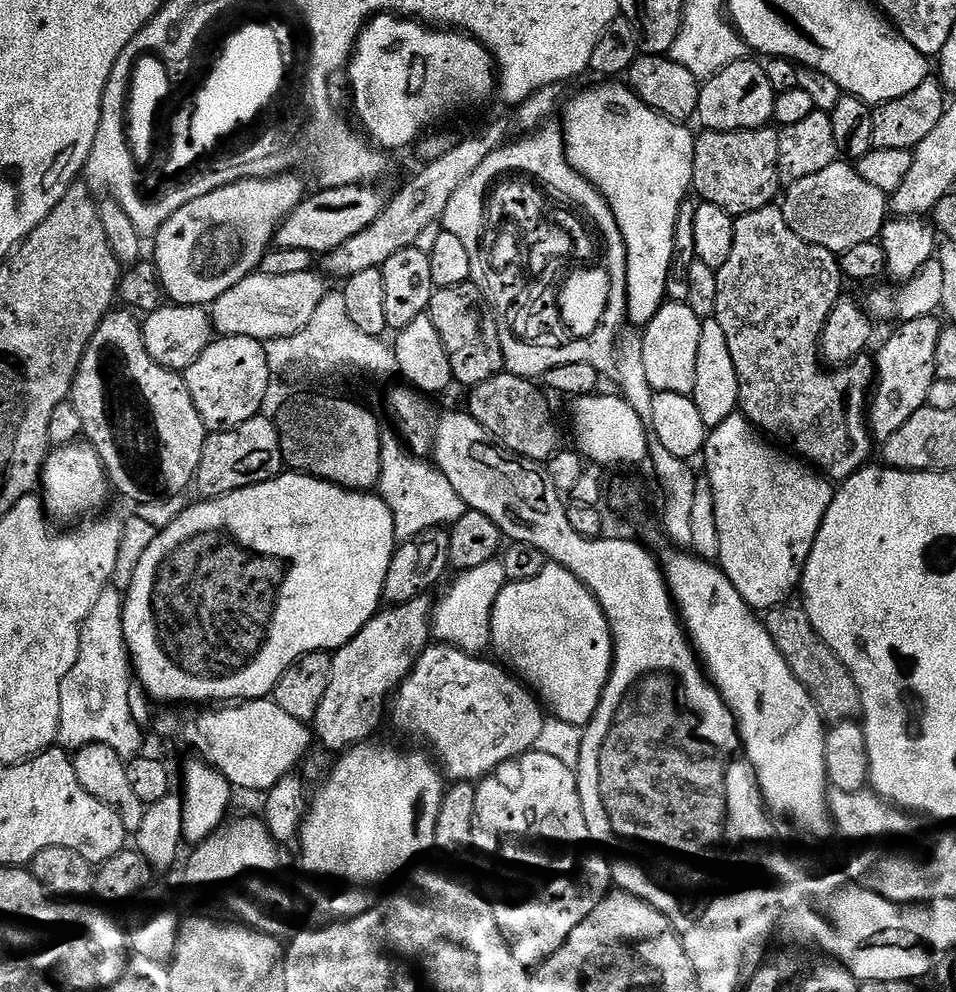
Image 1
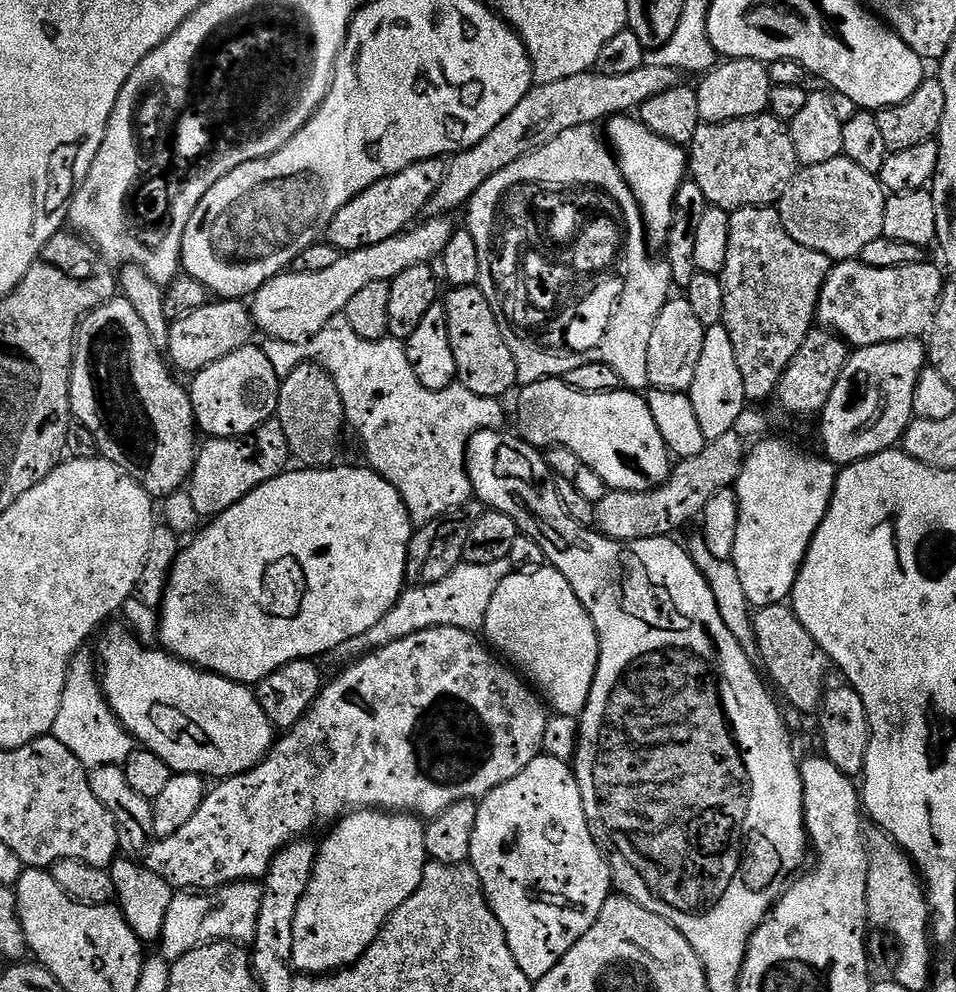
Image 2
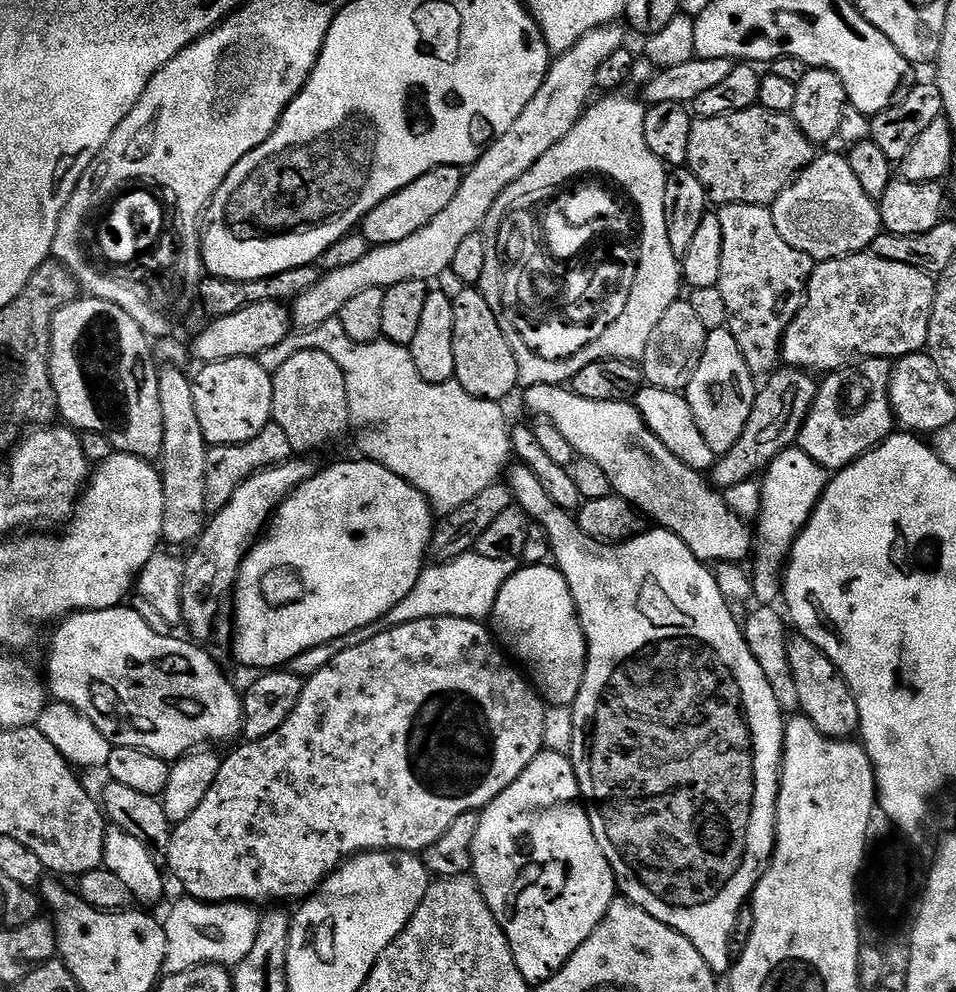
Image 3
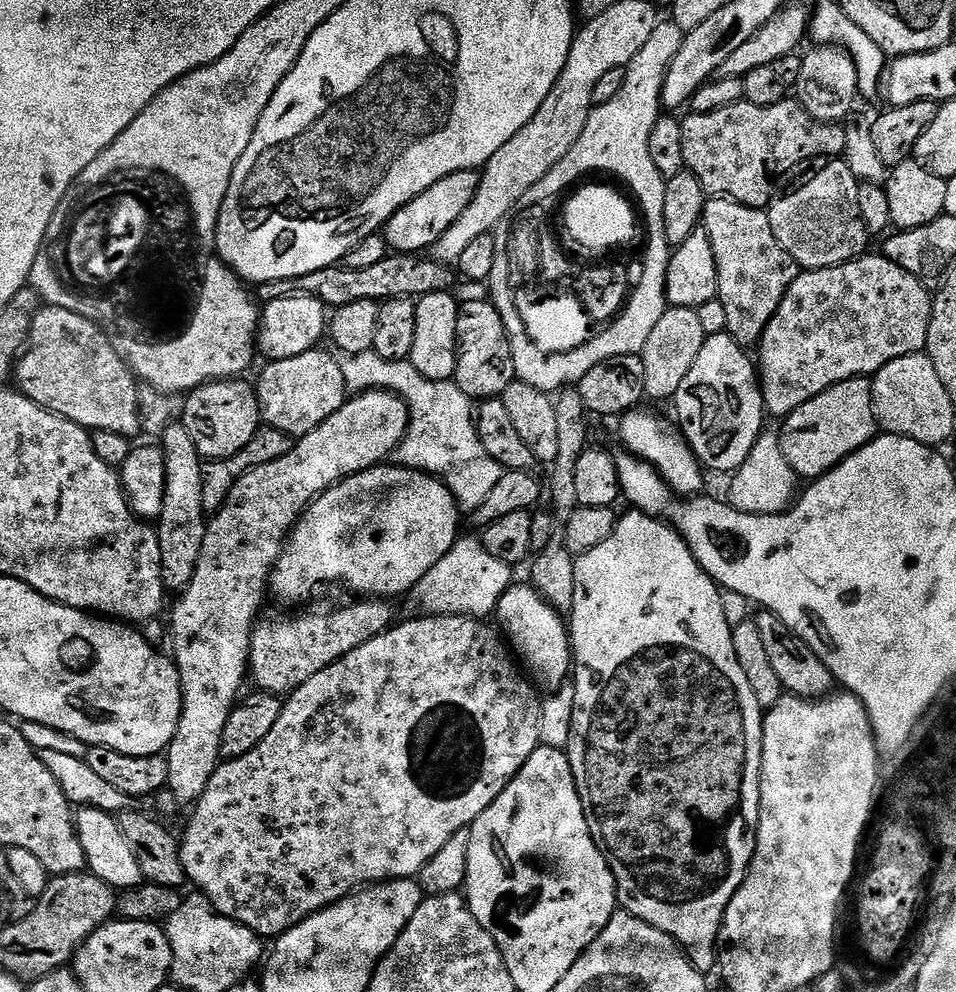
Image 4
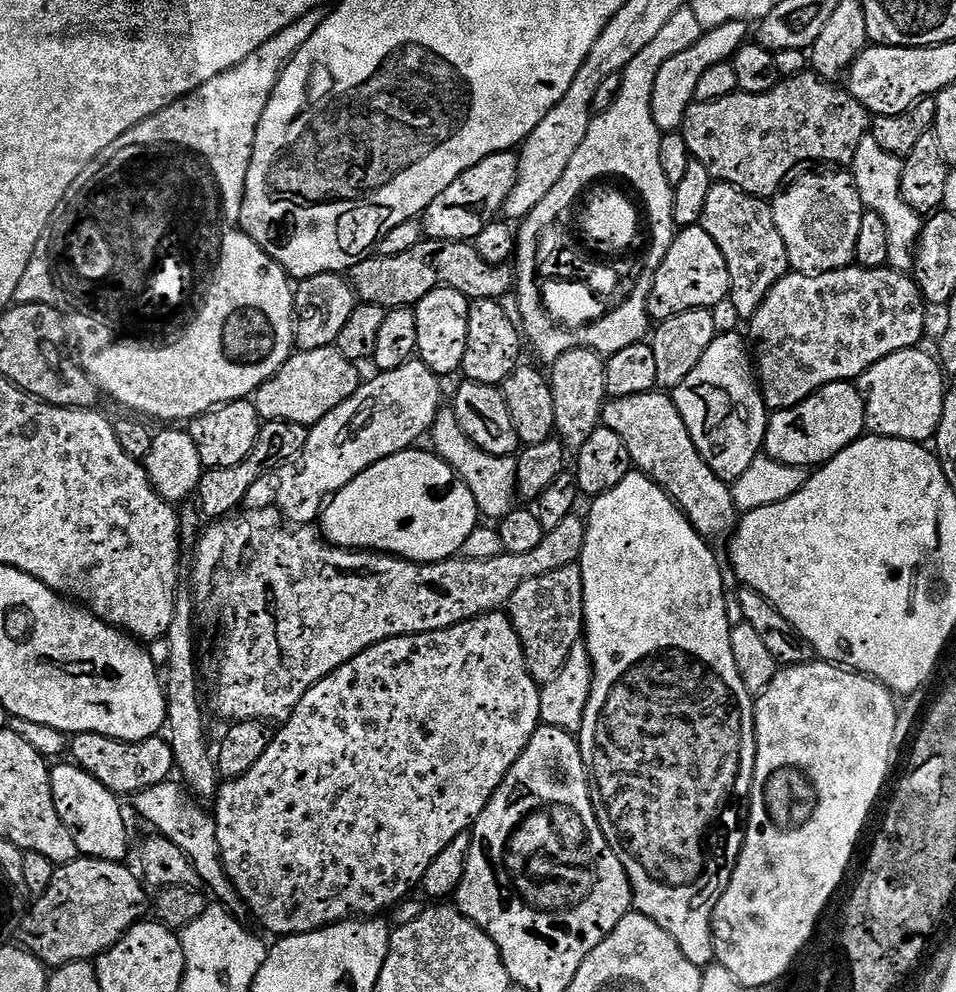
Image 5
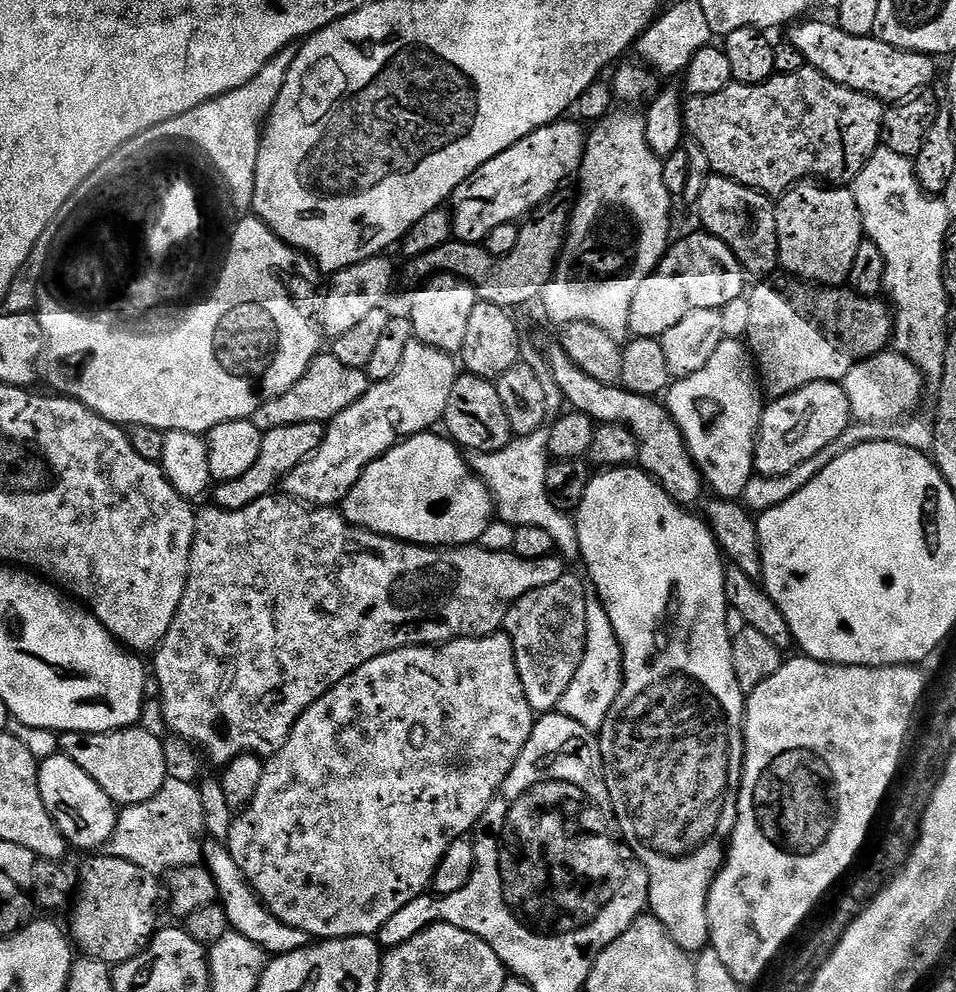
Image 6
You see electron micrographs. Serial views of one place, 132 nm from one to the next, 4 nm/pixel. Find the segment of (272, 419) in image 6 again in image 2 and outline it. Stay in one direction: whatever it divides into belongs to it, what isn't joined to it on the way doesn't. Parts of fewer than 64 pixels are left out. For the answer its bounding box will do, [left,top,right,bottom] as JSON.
[275,362,346,468]

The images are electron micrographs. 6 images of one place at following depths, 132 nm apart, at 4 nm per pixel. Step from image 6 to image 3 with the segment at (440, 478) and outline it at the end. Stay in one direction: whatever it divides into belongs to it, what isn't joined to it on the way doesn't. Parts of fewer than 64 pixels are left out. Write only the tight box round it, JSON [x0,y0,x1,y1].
[230,459,434,670]

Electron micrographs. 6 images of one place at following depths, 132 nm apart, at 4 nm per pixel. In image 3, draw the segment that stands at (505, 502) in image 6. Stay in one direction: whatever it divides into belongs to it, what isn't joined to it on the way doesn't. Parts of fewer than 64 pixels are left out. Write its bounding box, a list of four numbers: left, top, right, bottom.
[266,318,514,514]

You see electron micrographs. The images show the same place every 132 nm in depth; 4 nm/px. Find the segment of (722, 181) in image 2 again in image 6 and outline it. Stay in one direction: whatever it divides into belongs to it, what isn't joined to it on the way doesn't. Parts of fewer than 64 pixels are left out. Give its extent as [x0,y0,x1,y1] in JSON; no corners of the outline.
[683,66,886,198]

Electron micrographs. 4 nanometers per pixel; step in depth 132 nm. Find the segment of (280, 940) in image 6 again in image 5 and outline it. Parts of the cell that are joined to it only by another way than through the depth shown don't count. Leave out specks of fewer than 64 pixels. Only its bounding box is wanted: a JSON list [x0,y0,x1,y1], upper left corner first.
[134,778,242,910]

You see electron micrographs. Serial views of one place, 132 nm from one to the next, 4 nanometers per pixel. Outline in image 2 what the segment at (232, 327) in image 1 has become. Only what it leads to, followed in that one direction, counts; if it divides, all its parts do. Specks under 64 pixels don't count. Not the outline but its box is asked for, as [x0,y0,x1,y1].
[250,219,454,344]

